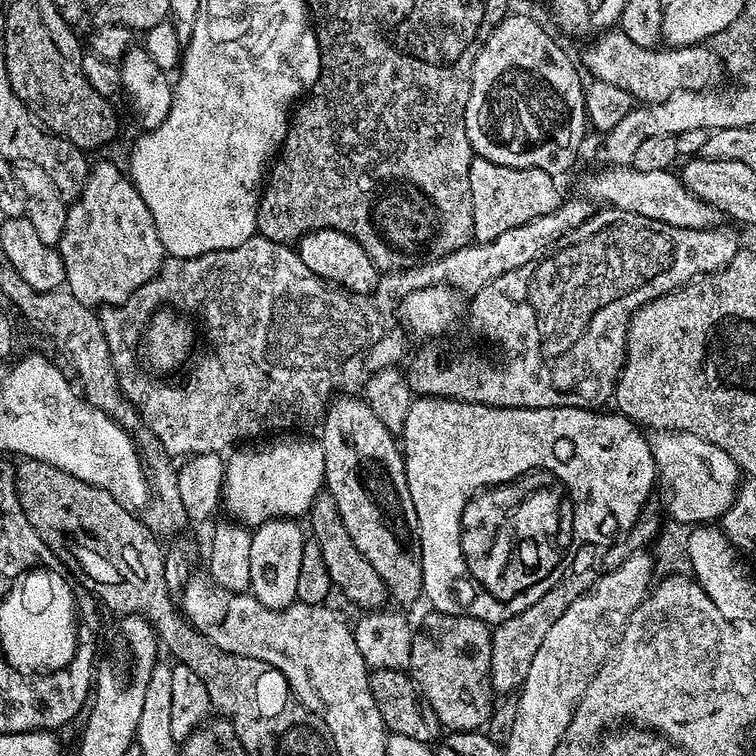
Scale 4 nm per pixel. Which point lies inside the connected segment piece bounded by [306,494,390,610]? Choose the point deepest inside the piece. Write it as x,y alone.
350,571

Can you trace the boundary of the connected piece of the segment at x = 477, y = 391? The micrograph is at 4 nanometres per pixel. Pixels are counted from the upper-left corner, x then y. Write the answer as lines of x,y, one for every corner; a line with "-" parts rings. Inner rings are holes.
604,206
593,211
592,217
578,230
570,230
560,240
555,248
540,257
533,264
518,266
518,270
510,270
502,274
502,278
494,278
482,290
478,290
472,297
472,305
467,305
466,320
472,327
473,332
478,336
485,336
500,353
496,356
496,362
487,360
484,356
479,356
476,352
464,352
461,356
456,356
453,360
443,360
440,352
436,348
424,348
412,360
412,365
406,369
408,385
417,397
422,396
442,396
445,400
465,400
471,404
485,404
495,408
590,408
600,410
604,404
613,399
616,394
616,379
620,376
620,370
624,365
624,350
628,346
628,324
632,320
632,315
651,300
656,300
660,296
665,296
668,292
673,292
683,284
688,284
696,280
699,276
705,276
711,272
720,272
726,267
735,256
742,250
740,240
728,228
713,226
710,228
675,228
661,220
654,218
642,218
638,214
630,214
626,210

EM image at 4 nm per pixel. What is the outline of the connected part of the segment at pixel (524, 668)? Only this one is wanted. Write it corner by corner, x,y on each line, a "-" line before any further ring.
563,576
557,584
550,586
550,590
546,590
546,594
542,594
542,598
538,598
538,602
534,602
534,606
526,606
522,614
514,614
514,618
506,618
491,629
490,682
493,693
515,693
523,686
526,674
534,662
534,654
538,654
538,646
542,646
550,626
554,626
554,622
558,622
558,618
566,614
570,602
585,591
586,580
584,584
582,577
574,576

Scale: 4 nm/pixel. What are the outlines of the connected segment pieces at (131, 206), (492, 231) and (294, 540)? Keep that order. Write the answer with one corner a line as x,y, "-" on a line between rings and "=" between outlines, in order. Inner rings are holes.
108,160
91,165
82,194
68,204
66,230
62,230
58,245
67,291
89,306
126,302
134,290
155,278
166,259
142,194
138,194
125,169
121,165
120,168
=
473,159
470,166
470,198
474,202
473,237
477,241
493,240
498,234
506,234
522,222
539,216
541,212
554,210
562,203
557,177
546,170
511,168
489,160
=
295,519
271,520
265,524
259,525
252,532
252,541
250,542
250,589
251,595
262,602
262,606
271,608
288,608
297,603
296,591
298,590
298,570
302,559
302,546
306,539
306,532
303,527
299,528

